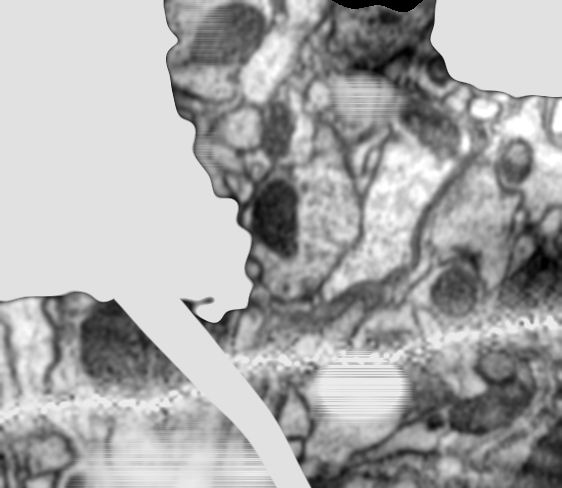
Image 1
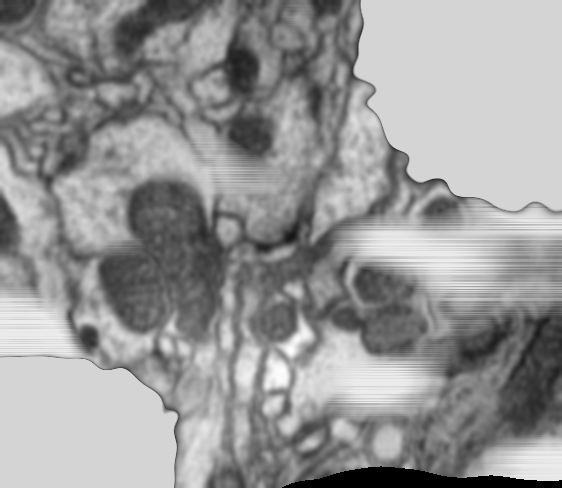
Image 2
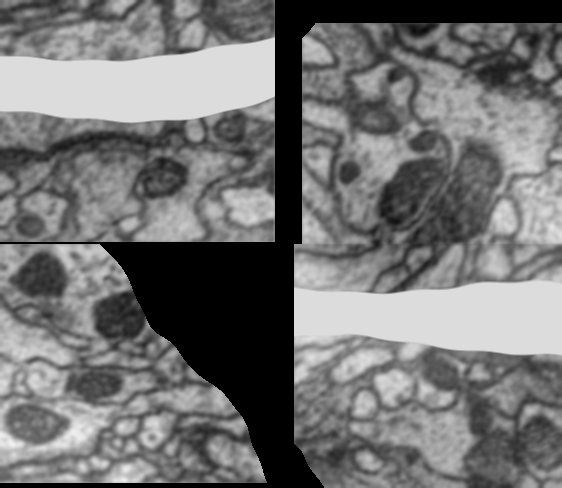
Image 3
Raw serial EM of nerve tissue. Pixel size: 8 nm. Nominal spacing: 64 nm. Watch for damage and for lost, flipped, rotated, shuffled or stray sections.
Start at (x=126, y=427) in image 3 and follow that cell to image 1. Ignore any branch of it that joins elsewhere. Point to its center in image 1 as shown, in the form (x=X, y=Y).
(x=317, y=98)

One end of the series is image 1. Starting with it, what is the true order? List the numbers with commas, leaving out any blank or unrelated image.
1, 2, 3

